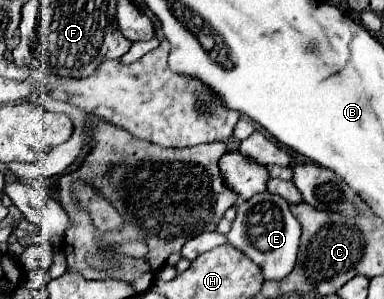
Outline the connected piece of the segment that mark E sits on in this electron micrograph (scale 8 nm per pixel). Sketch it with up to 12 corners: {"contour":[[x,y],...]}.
{"contour":[[262,192],[238,206],[228,242],[284,280],[300,244],[288,202]]}

